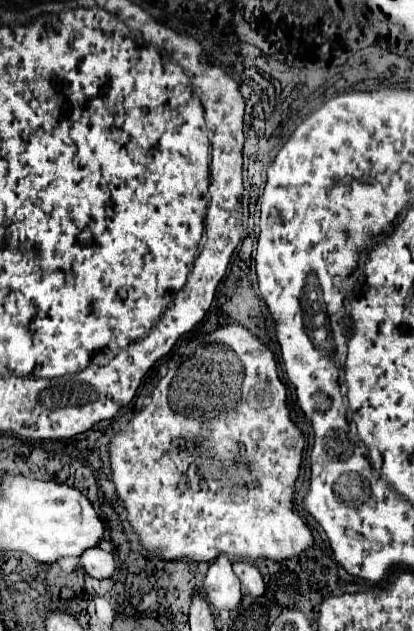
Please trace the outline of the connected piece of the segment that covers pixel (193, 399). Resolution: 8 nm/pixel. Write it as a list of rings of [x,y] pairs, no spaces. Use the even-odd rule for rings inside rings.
[[[228,325],[228,327],[222,327],[222,329],[214,331],[214,333],[210,333],[210,335],[204,335],[200,339],[190,341],[184,347],[180,367],[176,370],[169,370],[167,375],[160,379],[156,385],[156,389],[147,398],[145,398],[144,394],[141,394],[136,400],[135,406],[120,418],[123,418],[122,429],[112,439],[112,443],[110,443],[110,463],[112,463],[112,475],[114,475],[112,479],[116,483],[118,497],[126,505],[128,521],[134,527],[134,531],[138,533],[142,547],[150,555],[158,555],[158,557],[162,557],[166,561],[170,561],[170,559],[212,561],[214,557],[226,553],[230,559],[236,559],[238,557],[242,561],[246,561],[246,559],[258,559],[258,557],[268,557],[268,559],[274,559],[274,561],[282,561],[282,559],[300,555],[306,547],[312,545],[312,533],[310,533],[310,529],[294,513],[294,507],[292,507],[292,491],[294,491],[294,481],[296,481],[298,471],[300,471],[304,437],[296,429],[296,425],[290,421],[286,386],[278,376],[272,351],[268,347],[264,347],[244,327],[240,327],[240,325]],[[202,447],[210,447],[212,455],[210,457],[202,455],[200,453]]]

